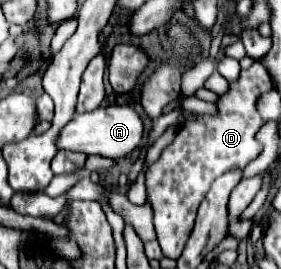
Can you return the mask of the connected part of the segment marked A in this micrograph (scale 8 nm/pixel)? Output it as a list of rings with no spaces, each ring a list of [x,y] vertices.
[[[109,105],[109,107],[99,107],[91,113],[75,115],[63,129],[57,139],[57,149],[59,151],[79,151],[87,155],[101,155],[109,159],[123,157],[131,153],[135,147],[139,147],[143,141],[143,123],[139,115],[131,107],[119,107],[119,105]]]

